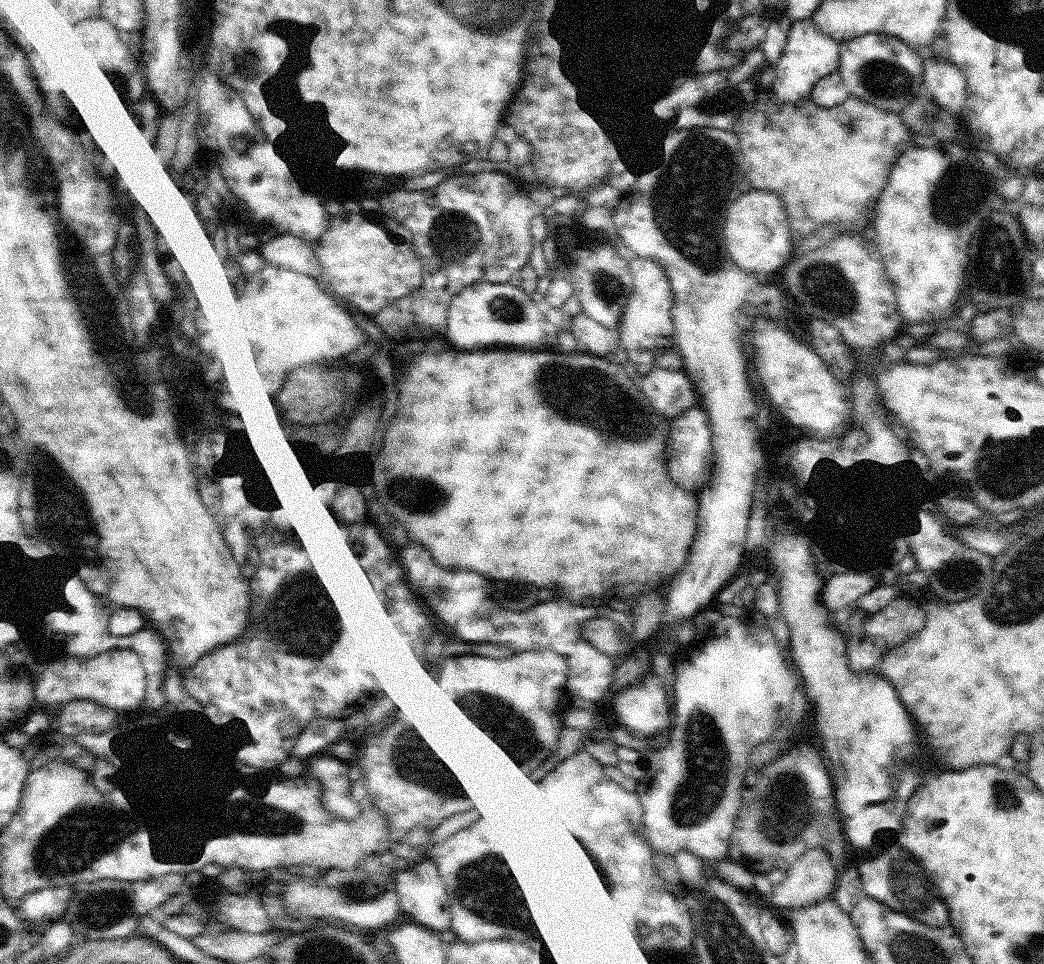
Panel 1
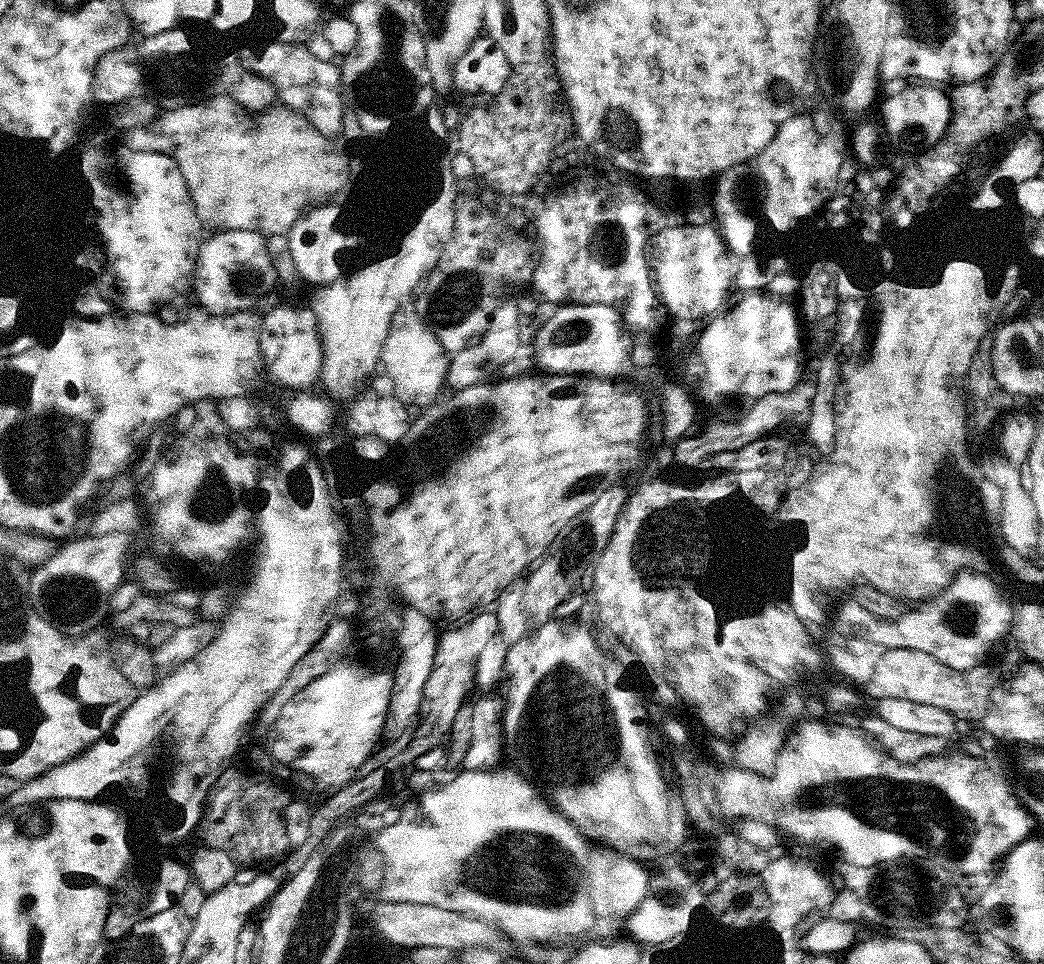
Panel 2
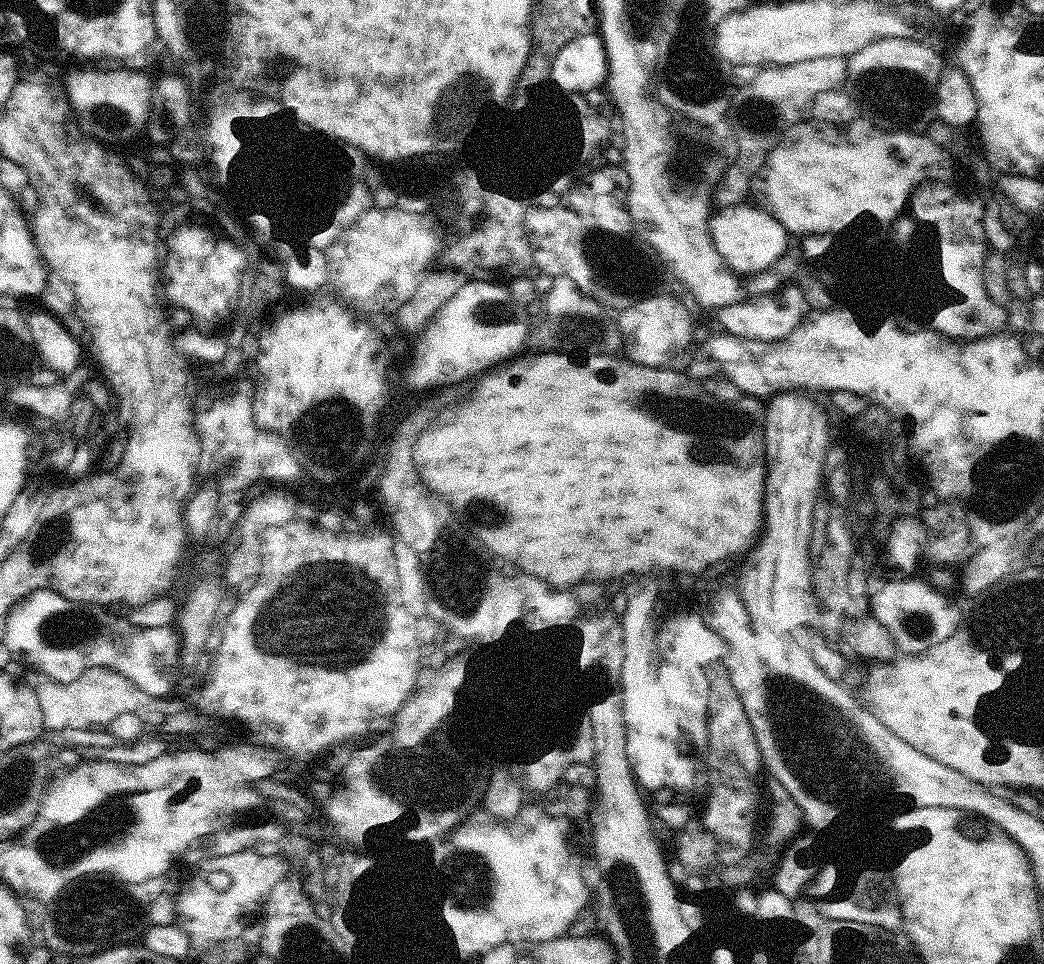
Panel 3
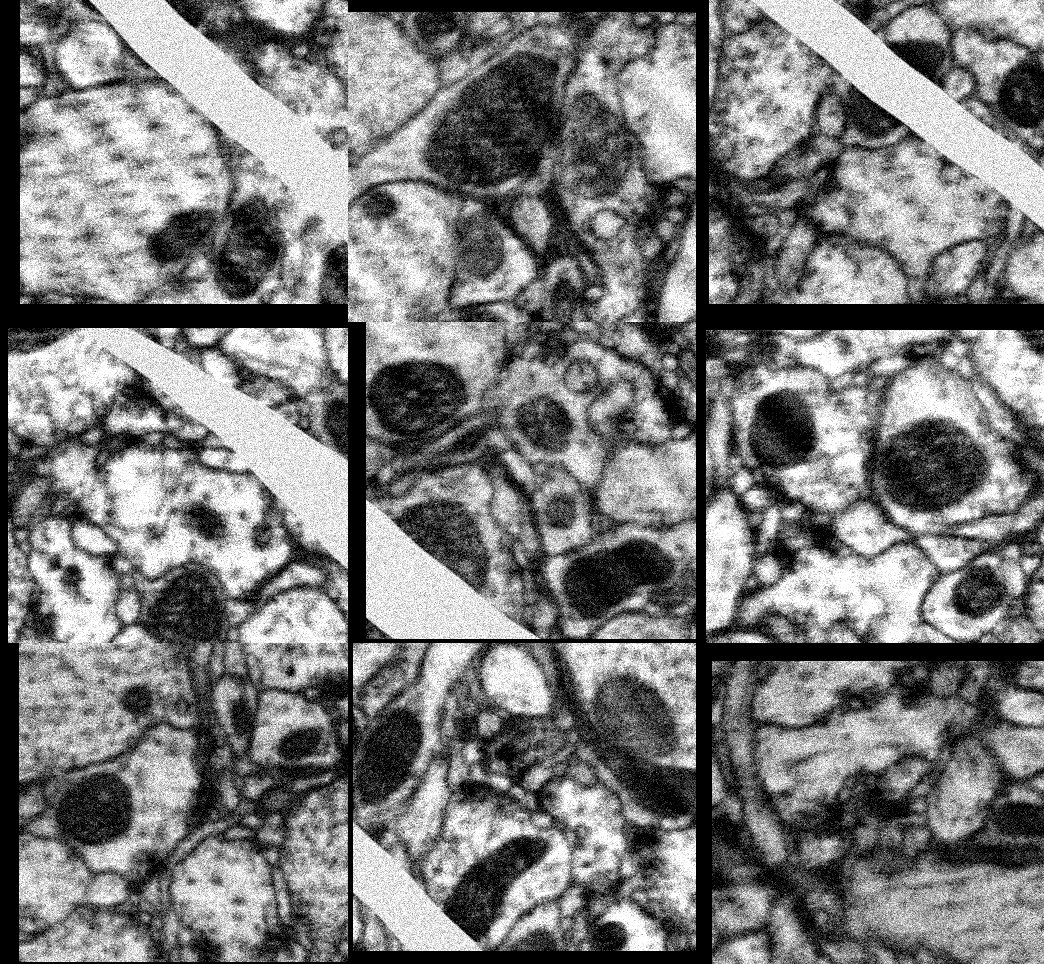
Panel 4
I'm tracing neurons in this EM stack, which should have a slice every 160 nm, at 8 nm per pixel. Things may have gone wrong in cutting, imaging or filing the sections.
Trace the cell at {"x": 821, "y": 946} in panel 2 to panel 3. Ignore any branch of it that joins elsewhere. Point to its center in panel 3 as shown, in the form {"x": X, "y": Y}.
{"x": 166, "y": 940}

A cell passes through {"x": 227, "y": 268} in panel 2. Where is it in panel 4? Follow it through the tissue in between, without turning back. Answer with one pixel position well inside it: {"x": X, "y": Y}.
{"x": 950, "y": 276}

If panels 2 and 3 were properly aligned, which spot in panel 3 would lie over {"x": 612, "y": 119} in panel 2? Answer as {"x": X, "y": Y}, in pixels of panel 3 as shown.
{"x": 469, "y": 103}

